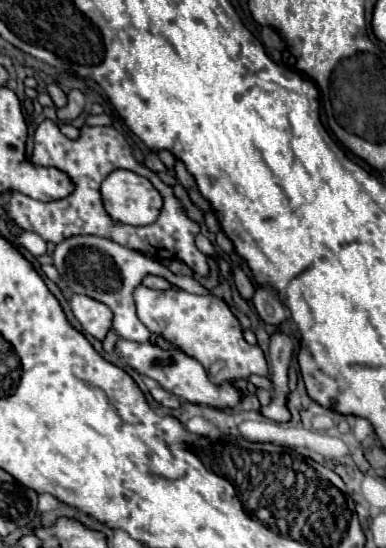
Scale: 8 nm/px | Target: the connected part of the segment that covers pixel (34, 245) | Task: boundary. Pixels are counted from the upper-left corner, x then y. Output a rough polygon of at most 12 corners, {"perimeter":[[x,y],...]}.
{"perimeter":[[36,233],[18,239],[34,257],[46,255],[46,241]]}

